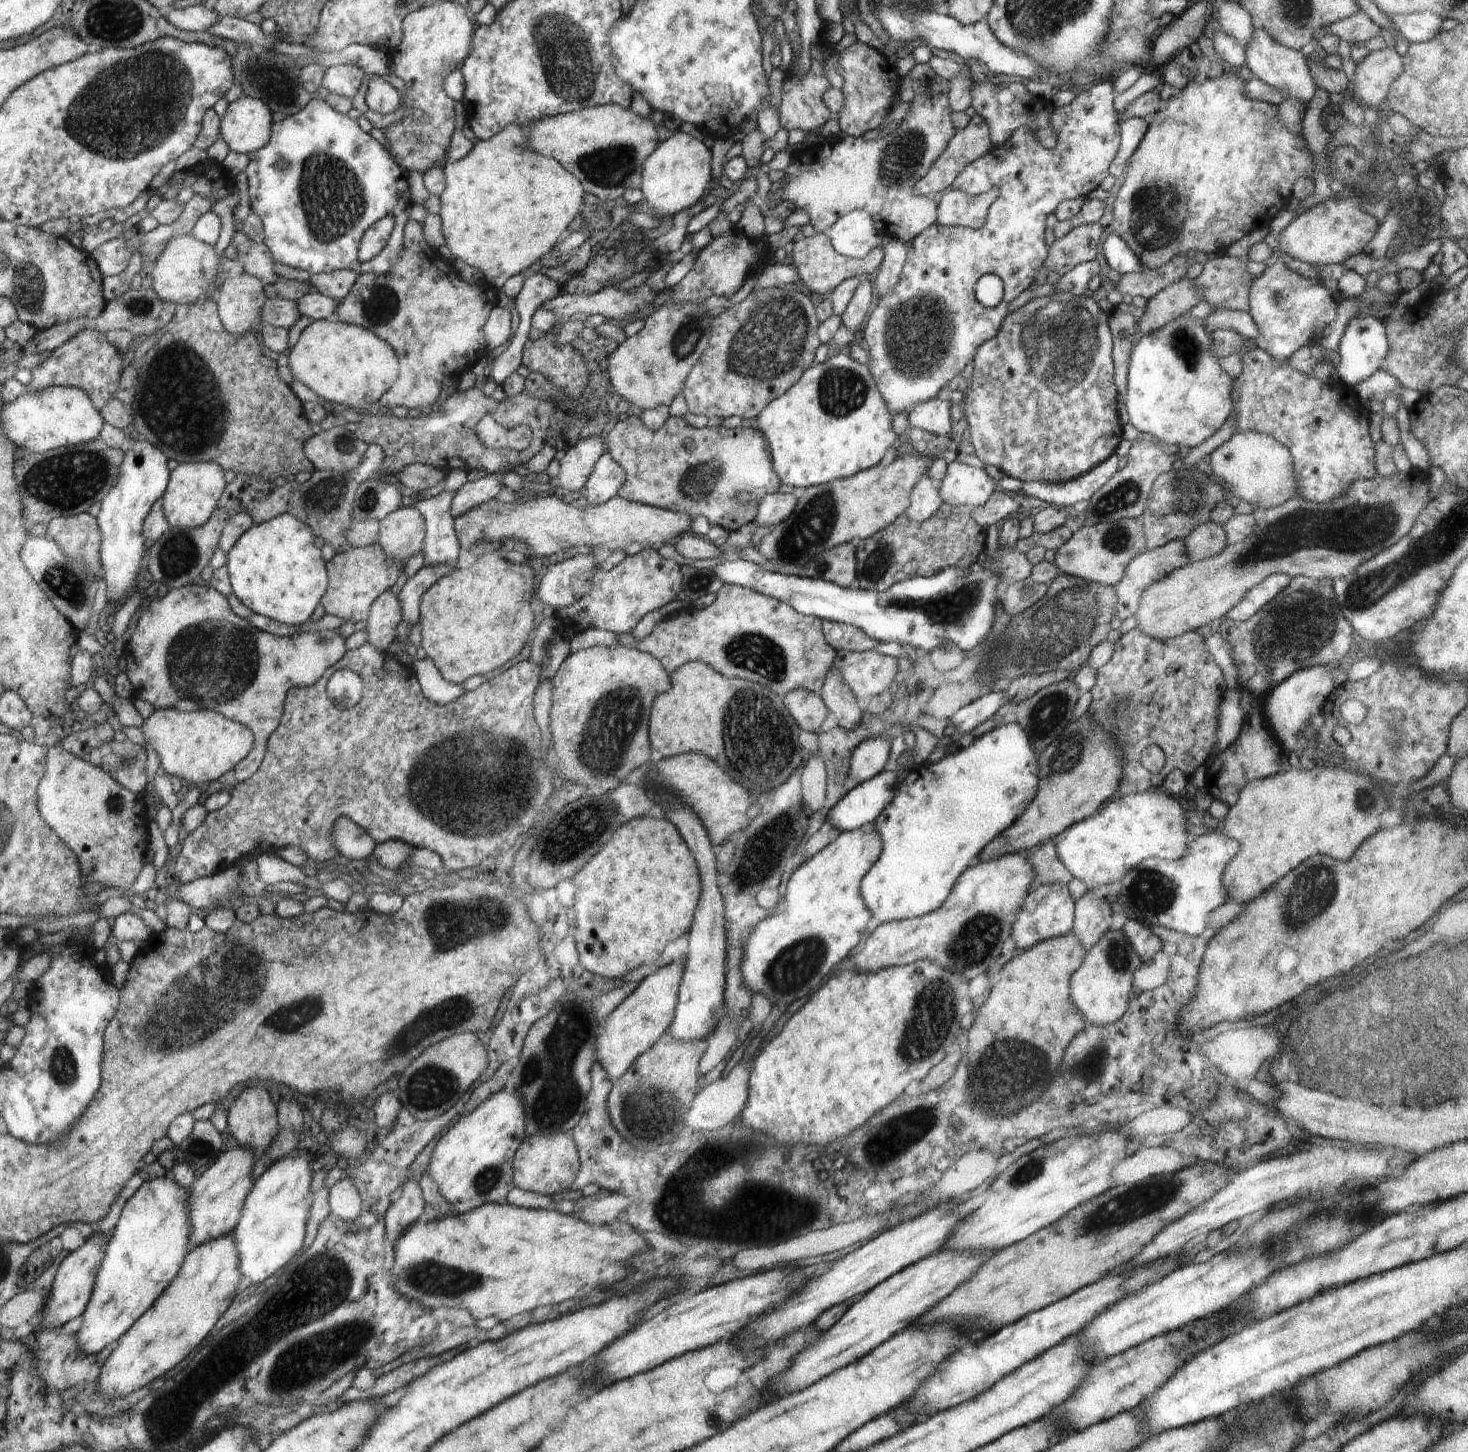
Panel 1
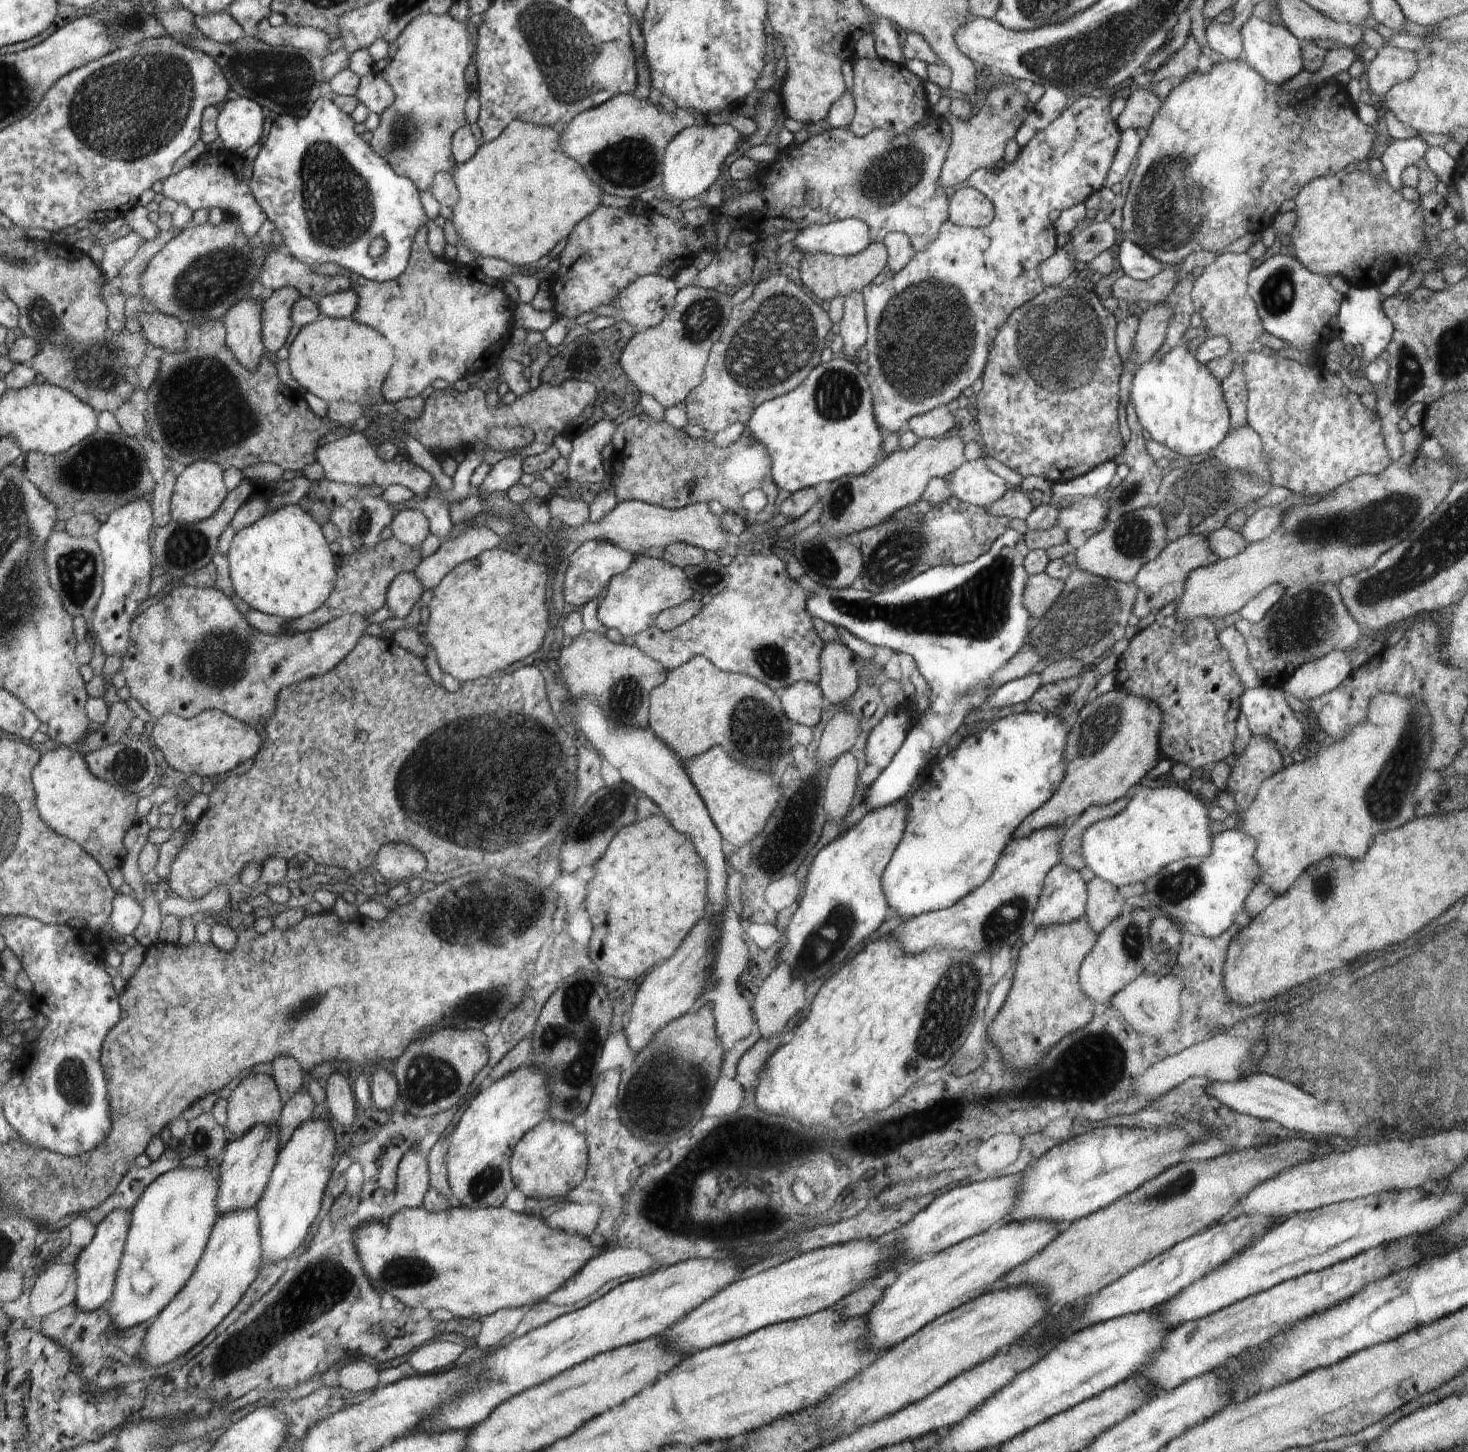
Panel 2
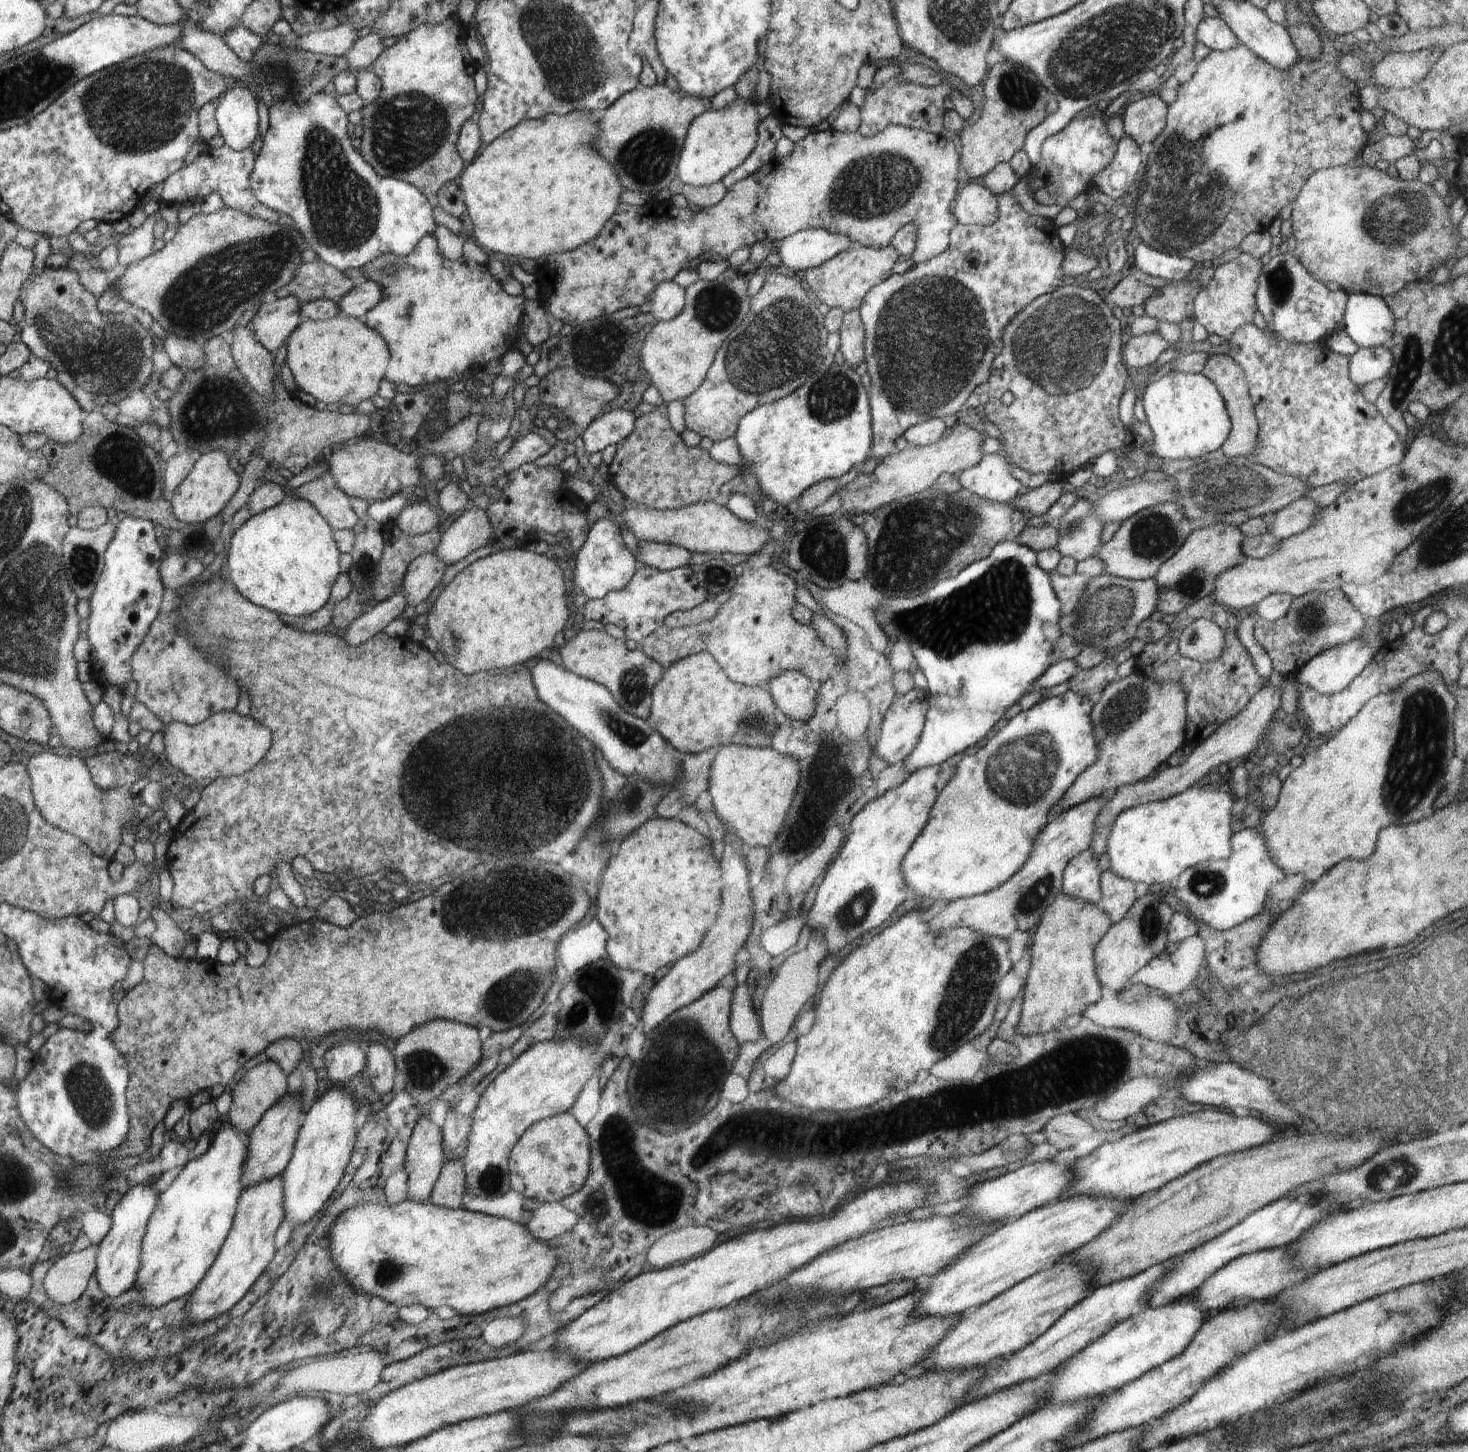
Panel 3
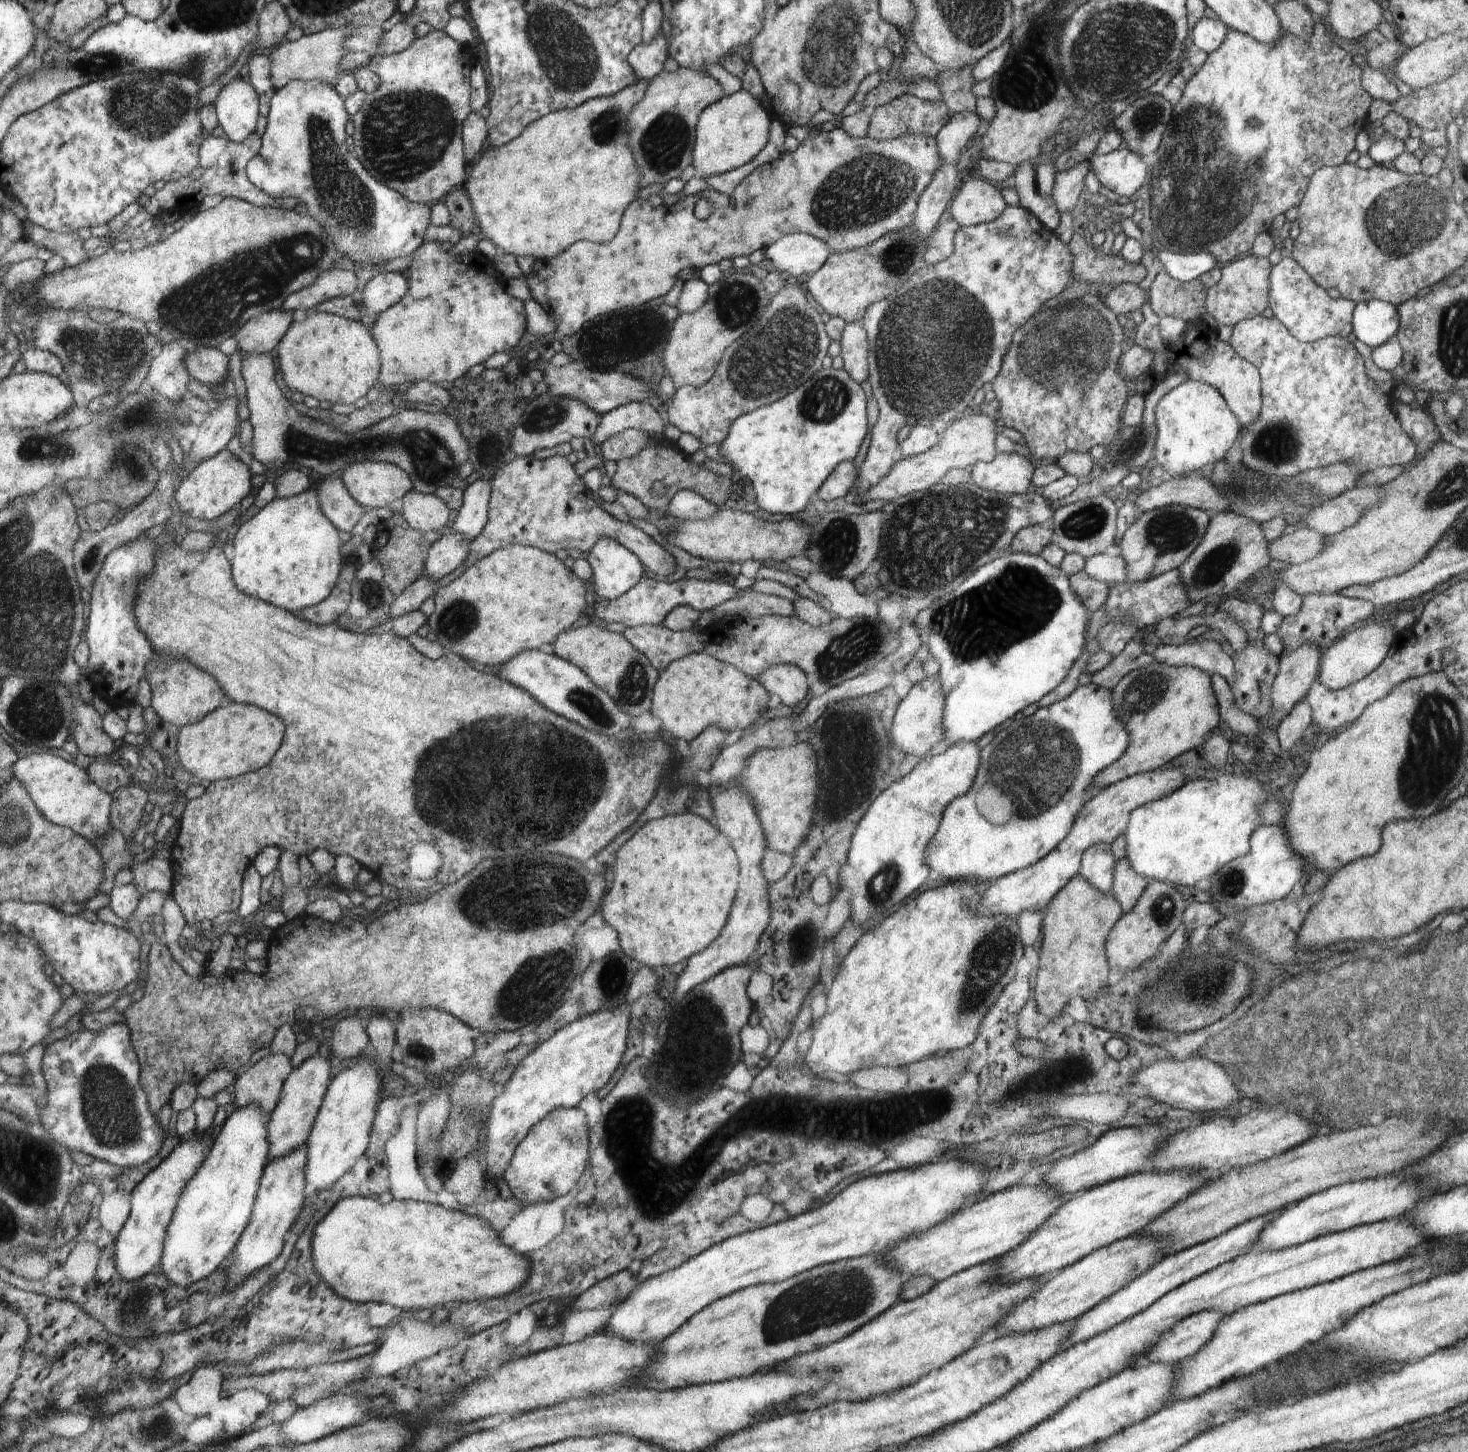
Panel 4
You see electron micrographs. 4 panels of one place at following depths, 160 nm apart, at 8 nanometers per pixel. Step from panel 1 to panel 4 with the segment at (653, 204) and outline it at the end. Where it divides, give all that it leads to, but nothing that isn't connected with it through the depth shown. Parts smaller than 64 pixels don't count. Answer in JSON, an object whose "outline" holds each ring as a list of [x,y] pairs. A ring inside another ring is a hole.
{"outline":[[[741,89],[713,102],[701,113],[697,122],[692,164],[696,176],[703,179],[725,173],[749,163],[768,142],[770,116],[762,104],[747,90]]]}

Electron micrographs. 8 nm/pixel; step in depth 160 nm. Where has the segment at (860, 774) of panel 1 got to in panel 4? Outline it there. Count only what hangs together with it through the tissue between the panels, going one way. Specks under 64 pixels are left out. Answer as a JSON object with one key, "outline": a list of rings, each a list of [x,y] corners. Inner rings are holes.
{"outline":[[[931,675],[922,682],[916,683],[908,692],[906,698],[902,699],[897,706],[894,715],[893,737],[895,748],[900,748],[905,753],[915,754],[916,757],[925,757],[934,744],[945,739],[942,719],[945,712],[945,702],[949,697],[941,687],[940,677]]]}

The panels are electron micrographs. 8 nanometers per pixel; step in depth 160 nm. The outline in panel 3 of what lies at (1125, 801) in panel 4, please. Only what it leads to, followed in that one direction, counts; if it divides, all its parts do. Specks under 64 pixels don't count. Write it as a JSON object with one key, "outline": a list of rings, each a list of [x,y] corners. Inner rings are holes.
{"outline":[[[1107,795],[1093,798],[1050,818],[1034,842],[1029,861],[1013,877],[998,888],[950,901],[946,909],[930,922],[934,922],[938,930],[964,926],[981,935],[992,935],[1007,941],[1016,930],[1024,932],[1036,927],[1042,913],[1063,890],[1063,870],[1068,861],[1082,851],[1089,850],[1094,828],[1097,828],[1097,818],[1101,816],[1101,810],[1107,803],[1106,797]]]}

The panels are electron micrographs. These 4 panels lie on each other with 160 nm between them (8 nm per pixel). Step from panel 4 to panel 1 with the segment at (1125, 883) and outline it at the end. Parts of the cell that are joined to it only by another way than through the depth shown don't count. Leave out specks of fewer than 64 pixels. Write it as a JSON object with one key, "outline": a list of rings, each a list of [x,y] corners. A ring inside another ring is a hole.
{"outline":[[[1089,887],[1088,891],[1075,900],[1072,930],[1072,933],[1082,941],[1086,952],[1108,931],[1115,910],[1108,898],[1096,899],[1090,889]]]}

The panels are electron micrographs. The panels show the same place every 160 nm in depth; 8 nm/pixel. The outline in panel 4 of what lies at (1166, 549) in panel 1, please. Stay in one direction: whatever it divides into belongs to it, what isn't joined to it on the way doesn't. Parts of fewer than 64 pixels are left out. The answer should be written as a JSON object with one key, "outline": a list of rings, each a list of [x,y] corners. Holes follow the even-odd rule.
{"outline":[[[1234,511],[1214,513],[1203,541],[1179,566],[1181,583],[1189,594],[1189,604],[1202,598],[1219,600],[1236,592],[1239,585],[1248,580],[1271,560],[1269,541],[1256,521]]]}

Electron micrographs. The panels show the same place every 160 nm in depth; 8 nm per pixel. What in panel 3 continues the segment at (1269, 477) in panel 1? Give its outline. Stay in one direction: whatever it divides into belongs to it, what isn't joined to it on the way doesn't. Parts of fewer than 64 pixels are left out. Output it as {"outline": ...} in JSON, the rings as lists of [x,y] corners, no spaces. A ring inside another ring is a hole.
{"outline":[[[1208,355],[1208,360],[1201,373],[1218,388],[1220,395],[1224,398],[1226,409],[1231,421],[1231,430],[1228,439],[1222,444],[1222,452],[1226,457],[1248,457],[1252,458],[1254,448],[1258,446],[1257,435],[1259,432],[1257,420],[1254,416],[1254,406],[1250,402],[1248,384],[1246,384],[1244,372],[1240,366],[1229,355]]]}

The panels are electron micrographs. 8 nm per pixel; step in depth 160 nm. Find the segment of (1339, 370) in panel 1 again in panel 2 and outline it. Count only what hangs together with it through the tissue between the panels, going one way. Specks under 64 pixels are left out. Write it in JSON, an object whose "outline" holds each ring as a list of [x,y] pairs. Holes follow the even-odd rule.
{"outline":[[[1352,284],[1344,296],[1337,314],[1341,330],[1340,339],[1346,346],[1357,350],[1364,366],[1380,355],[1384,355],[1393,335],[1393,324],[1383,309],[1383,297],[1378,288]]]}

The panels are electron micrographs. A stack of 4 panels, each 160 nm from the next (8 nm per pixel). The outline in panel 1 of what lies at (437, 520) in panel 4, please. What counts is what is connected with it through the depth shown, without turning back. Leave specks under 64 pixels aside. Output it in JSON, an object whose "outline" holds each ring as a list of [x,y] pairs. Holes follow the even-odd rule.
{"outline":[[[412,505],[409,507],[400,507],[391,512],[379,522],[378,543],[381,544],[383,551],[393,559],[400,561],[403,566],[407,560],[414,554],[423,550],[425,541],[426,525],[422,514]]]}

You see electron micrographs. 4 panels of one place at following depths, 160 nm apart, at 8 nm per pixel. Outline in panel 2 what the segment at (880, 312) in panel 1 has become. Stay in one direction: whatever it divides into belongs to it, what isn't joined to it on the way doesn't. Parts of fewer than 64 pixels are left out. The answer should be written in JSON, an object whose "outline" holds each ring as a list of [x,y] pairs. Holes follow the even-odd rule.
{"outline":[[[1104,92],[1101,98],[1091,97],[1090,95],[1077,98],[1062,111],[1062,114],[1052,124],[1049,124],[1044,130],[1036,133],[1034,138],[1031,138],[1030,142],[1024,148],[1021,148],[1016,161],[1009,165],[1007,164],[1003,169],[975,170],[967,178],[968,186],[979,190],[992,201],[995,215],[994,220],[987,227],[961,227],[947,220],[940,226],[938,238],[933,240],[926,250],[915,253],[912,260],[908,262],[904,269],[894,275],[884,277],[878,284],[866,286],[866,288],[861,290],[862,294],[864,294],[865,311],[868,315],[868,338],[865,342],[865,348],[866,352],[868,352],[866,363],[869,370],[866,378],[869,378],[869,382],[872,384],[876,395],[873,405],[876,411],[877,422],[881,426],[881,431],[886,433],[887,436],[893,432],[900,435],[905,432],[907,430],[906,424],[912,417],[930,412],[942,405],[948,407],[954,406],[956,399],[958,399],[964,388],[972,386],[983,375],[988,360],[988,346],[991,345],[993,338],[998,334],[1002,323],[1014,310],[1035,296],[1038,296],[1046,288],[1038,270],[1039,264],[1050,258],[1056,252],[1058,246],[1061,245],[1061,238],[1058,238],[1058,234],[1048,214],[1052,210],[1063,211],[1064,209],[1073,207],[1075,204],[1084,203],[1093,192],[1099,192],[1105,186],[1105,180],[1114,160],[1121,135],[1121,130],[1110,112],[1114,94],[1115,92]]]}

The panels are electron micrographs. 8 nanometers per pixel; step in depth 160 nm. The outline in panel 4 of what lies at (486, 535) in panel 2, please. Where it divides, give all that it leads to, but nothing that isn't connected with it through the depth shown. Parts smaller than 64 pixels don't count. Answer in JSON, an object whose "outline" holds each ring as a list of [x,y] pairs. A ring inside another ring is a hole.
{"outline":[[[476,479],[470,484],[463,484],[463,487],[466,489],[465,504],[458,511],[450,530],[463,534],[471,541],[482,532],[488,522],[491,481]]]}

